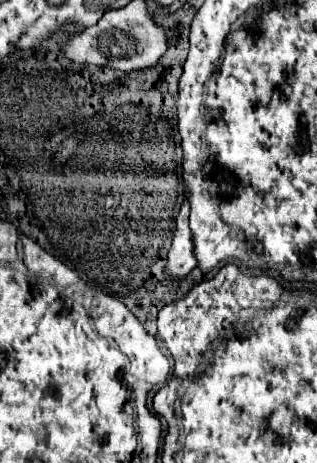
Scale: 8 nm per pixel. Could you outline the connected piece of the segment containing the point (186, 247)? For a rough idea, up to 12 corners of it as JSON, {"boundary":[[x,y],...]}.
{"boundary":[[189,202],[177,216],[165,274],[183,280],[195,266]]}

